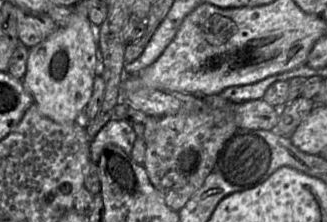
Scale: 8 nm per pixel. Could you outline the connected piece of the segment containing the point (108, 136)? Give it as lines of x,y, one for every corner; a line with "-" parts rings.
111,118
92,139
90,146
91,161
98,163
101,153
110,144
121,147
130,155
137,137
129,121

